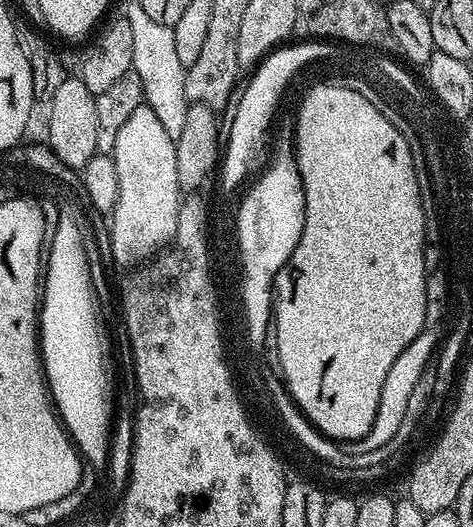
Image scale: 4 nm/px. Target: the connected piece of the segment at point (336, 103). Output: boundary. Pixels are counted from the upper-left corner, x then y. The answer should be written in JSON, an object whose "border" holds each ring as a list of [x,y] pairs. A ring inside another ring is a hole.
{"border":[[[330,85],[313,86],[308,90],[304,103],[300,106],[300,115],[294,125],[294,149],[296,152],[296,170],[300,174],[304,196],[304,227],[302,236],[288,258],[288,264],[276,274],[274,285],[274,313],[276,312],[276,354],[280,357],[279,373],[287,385],[296,405],[304,411],[305,417],[313,426],[333,440],[355,440],[364,438],[374,424],[378,412],[378,396],[382,396],[382,383],[386,381],[386,372],[394,368],[394,360],[402,356],[402,348],[422,332],[426,320],[426,284],[429,271],[424,270],[426,241],[424,231],[423,201],[420,198],[418,182],[415,179],[414,160],[407,139],[366,96],[350,92],[347,88],[333,88]]]}

